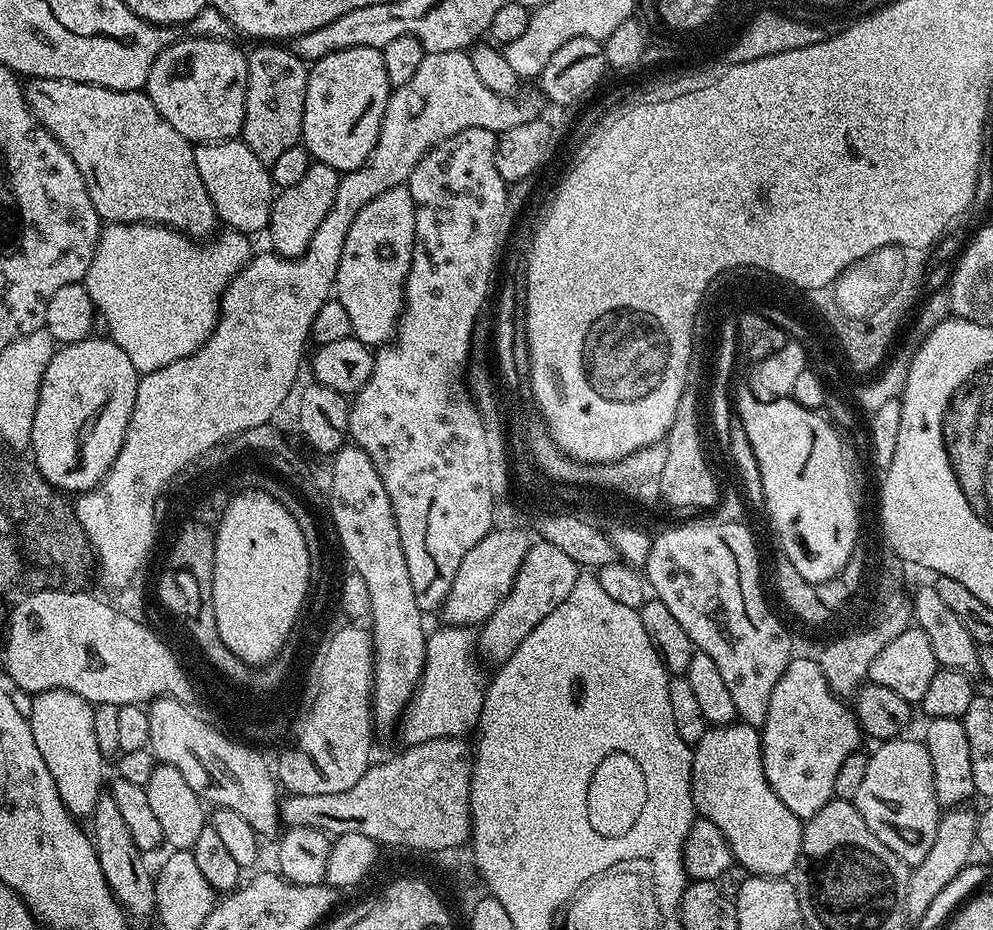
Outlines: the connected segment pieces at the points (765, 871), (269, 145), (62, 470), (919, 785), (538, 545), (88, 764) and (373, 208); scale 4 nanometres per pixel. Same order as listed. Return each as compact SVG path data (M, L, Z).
M733 722L723 726L709 727L694 745L692 754L692 797L697 813L703 819L714 822L726 838L732 851L733 861L745 868L745 873L753 876L789 875L788 871L799 861L804 846L804 824L774 794L764 773L764 763L760 757L760 732L743 722Z
M264 42L247 53L248 81L242 139L263 164L269 166L290 146L301 143L309 65L292 53L291 47Z
M110 338L57 347L40 383L32 427L30 456L42 478L65 494L95 488L122 450L139 385L134 362Z
M897 738L877 743L875 745L876 753L873 751L869 755L864 792L868 794L873 792L888 808L867 808L864 806L860 808L860 813L866 826L870 826L870 830L874 830L874 834L886 846L890 846L890 850L894 850L894 854L898 854L898 858L902 858L909 866L915 866L926 858L926 854L930 853L930 848L934 845L942 809L934 794L934 770L930 766L930 754L927 746L920 738L916 738L916 740L904 739Z
M540 540L529 547L526 558L514 578L514 586L510 594L504 596L504 600L490 614L490 618L484 621L478 632L478 652L485 661L493 660L493 665L499 666L508 660L522 646L522 638L550 614L550 610L557 608L565 598L574 590L574 582L580 579L581 569L558 546L550 546L550 542Z
M59 688L49 692L37 692L31 697L32 712L30 723L34 742L50 766L50 774L56 783L58 794L64 800L68 811L77 818L91 817L96 810L96 803L105 789L104 768L94 738L95 707L82 699L78 694Z
M407 186L391 188L366 202L350 222L342 258L338 262L334 298L342 302L350 317L352 335L369 346L383 346L398 332L400 312L404 309L404 280L410 270L416 207Z

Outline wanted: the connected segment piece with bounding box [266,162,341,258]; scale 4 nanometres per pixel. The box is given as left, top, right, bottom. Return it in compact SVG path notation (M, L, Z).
M313 163L306 175L295 186L283 189L273 199L266 236L272 239L271 251L277 256L301 256L310 246L310 238L314 238L314 230L326 218L330 206L334 206L334 194L338 194L338 182L341 173L330 166Z

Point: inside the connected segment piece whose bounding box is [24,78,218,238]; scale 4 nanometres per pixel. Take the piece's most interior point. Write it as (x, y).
(138, 169)

